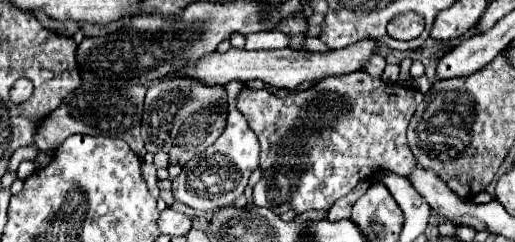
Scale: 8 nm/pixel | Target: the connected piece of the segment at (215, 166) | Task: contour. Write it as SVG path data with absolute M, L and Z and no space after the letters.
M237 80L231 81L225 86L228 95L227 129L211 147L207 147L207 151L189 159L183 165L179 177L173 179L173 195L179 203L185 203L185 205L189 205L197 211L205 211L205 213L213 213L213 211L219 211L221 207L233 205L233 201L243 193L243 189L249 181L249 175L259 167L257 137L247 127L247 123L243 121L243 115L236 108L235 98L243 86L246 86L246 82Z

